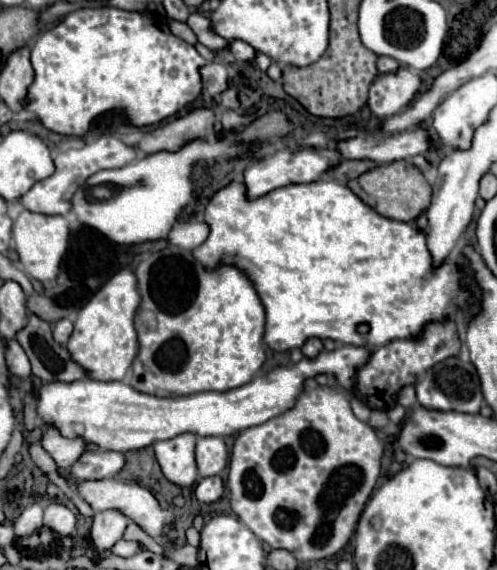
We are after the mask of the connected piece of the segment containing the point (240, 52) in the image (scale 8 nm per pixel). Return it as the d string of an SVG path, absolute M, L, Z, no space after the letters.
M233 40L233 42L231 42L231 54L233 54L235 60L239 60L239 62L253 62L257 50L255 50L253 46L249 46L247 42L243 42L243 40Z

